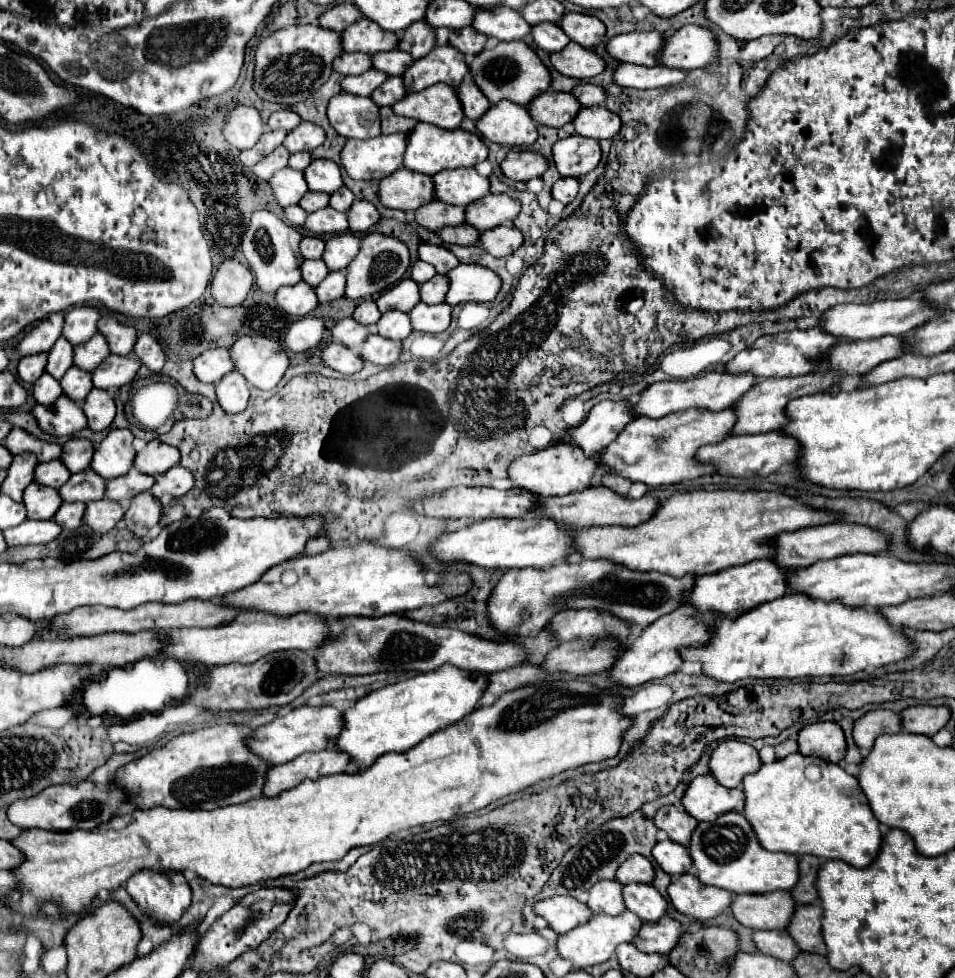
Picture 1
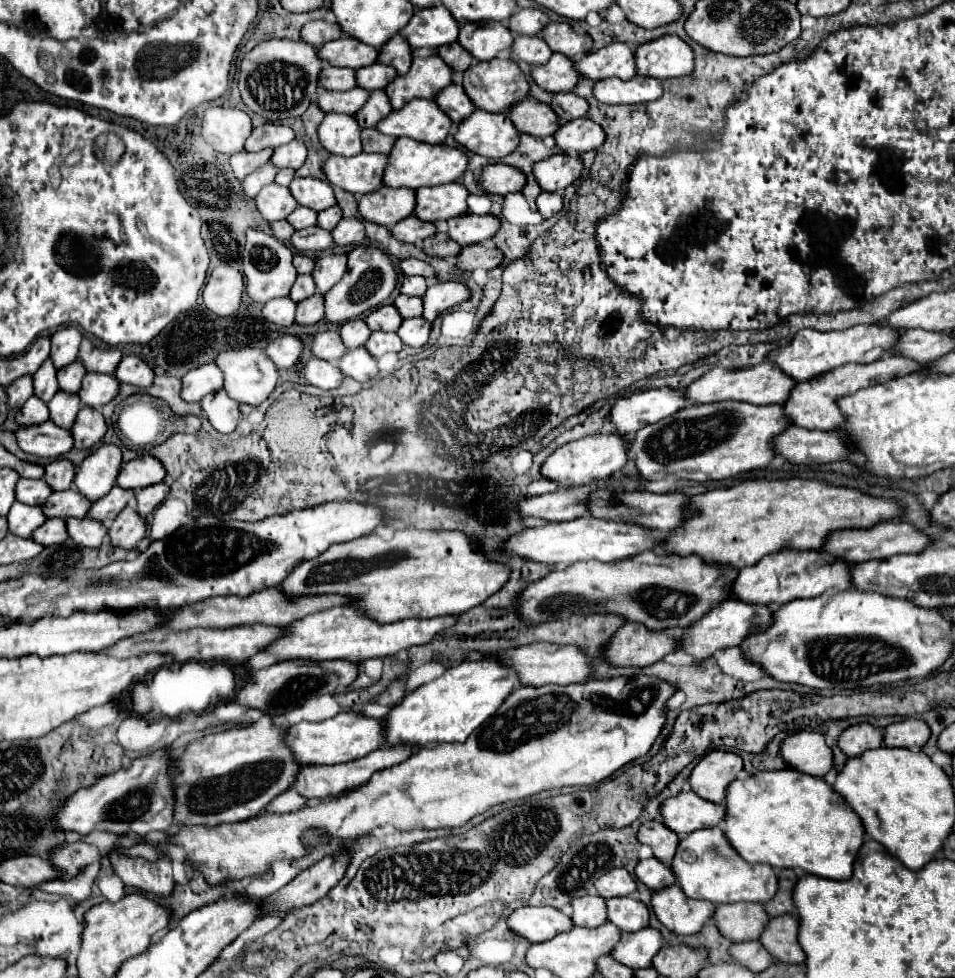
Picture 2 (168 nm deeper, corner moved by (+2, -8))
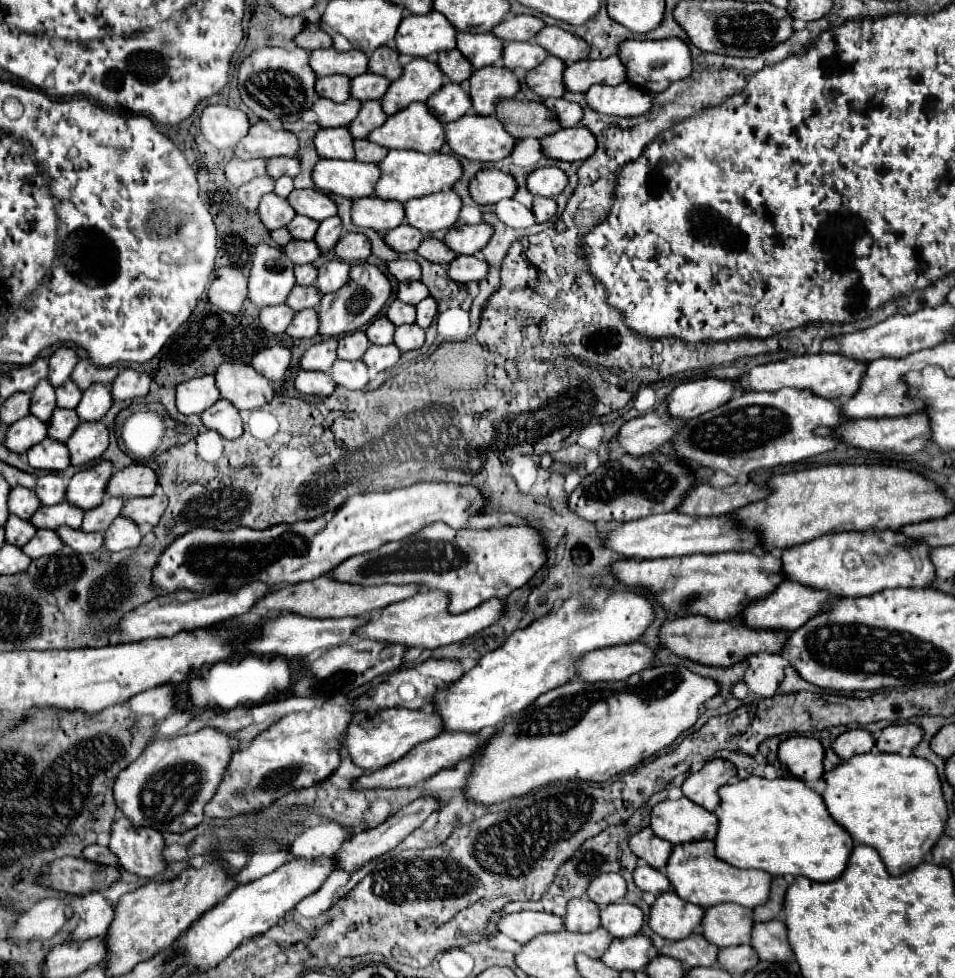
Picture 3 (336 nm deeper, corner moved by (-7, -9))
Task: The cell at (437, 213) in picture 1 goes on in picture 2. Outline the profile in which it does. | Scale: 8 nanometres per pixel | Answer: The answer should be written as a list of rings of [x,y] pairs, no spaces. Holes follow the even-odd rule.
[[[414,216],[404,218],[402,222],[398,222],[396,226],[390,228],[390,234],[400,240],[400,242],[408,242],[408,244],[416,244],[422,242],[424,238],[430,238],[436,232],[436,226],[432,222],[420,222]]]

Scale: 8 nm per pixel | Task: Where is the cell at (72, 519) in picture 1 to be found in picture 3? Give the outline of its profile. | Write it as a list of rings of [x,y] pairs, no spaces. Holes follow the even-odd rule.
[[[39,529],[37,535],[23,547],[23,551],[31,557],[31,559],[39,559],[43,555],[53,555],[63,547],[63,541],[59,539],[59,535],[53,529]]]

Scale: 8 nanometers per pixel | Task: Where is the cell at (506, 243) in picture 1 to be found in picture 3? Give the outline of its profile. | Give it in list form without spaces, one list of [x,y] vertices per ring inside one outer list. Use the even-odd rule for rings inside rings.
[[[457,255],[447,269],[447,275],[457,283],[481,281],[489,271],[489,263],[479,255]]]

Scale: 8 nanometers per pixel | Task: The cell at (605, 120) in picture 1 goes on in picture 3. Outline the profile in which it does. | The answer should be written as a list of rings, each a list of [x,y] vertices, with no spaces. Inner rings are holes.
[[[569,127],[541,139],[543,153],[561,161],[583,161],[597,149],[597,139],[587,127]]]

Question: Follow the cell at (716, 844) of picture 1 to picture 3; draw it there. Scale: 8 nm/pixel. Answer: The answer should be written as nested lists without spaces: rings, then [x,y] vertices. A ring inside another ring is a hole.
[[[691,841],[673,847],[673,853],[667,863],[667,877],[679,897],[699,907],[713,907],[719,903],[739,903],[743,907],[757,907],[759,903],[767,903],[771,893],[771,875],[759,869],[735,869],[733,865],[721,861],[715,855],[715,841]]]

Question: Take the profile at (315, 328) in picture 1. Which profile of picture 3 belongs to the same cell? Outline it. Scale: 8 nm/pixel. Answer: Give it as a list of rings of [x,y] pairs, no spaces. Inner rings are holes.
[[[281,345],[259,351],[259,355],[255,355],[255,361],[251,361],[251,365],[261,375],[267,375],[267,379],[271,381],[281,379],[283,373],[289,369],[289,363],[291,363],[291,351]]]

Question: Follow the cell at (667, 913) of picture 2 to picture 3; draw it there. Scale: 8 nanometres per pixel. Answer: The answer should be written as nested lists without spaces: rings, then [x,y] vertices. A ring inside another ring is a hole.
[[[667,891],[659,895],[657,901],[651,905],[649,925],[663,939],[679,941],[691,935],[701,925],[703,913],[703,907],[683,901],[675,891]]]

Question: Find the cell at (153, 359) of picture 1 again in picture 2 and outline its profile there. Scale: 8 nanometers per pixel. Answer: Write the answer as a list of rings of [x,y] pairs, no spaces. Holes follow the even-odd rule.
[[[124,356],[114,372],[114,378],[120,384],[132,384],[136,388],[148,388],[152,386],[152,378],[154,372],[150,370],[150,366],[138,358],[138,356]]]

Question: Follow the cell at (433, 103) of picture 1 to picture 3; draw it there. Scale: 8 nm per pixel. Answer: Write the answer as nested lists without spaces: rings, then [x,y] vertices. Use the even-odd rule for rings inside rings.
[[[411,103],[407,109],[391,115],[369,135],[369,139],[389,149],[415,149],[433,153],[443,147],[445,129],[425,103]]]

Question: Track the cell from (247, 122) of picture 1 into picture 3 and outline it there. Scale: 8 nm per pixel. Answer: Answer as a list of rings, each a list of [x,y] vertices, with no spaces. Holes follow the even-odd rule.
[[[209,105],[201,113],[201,131],[217,149],[233,149],[249,133],[249,117],[241,109]]]

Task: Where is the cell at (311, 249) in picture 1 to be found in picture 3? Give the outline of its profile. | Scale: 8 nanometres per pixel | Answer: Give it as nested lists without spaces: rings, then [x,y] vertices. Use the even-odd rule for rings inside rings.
[[[297,265],[295,277],[297,277],[299,285],[313,285],[317,279],[317,269],[313,265]]]

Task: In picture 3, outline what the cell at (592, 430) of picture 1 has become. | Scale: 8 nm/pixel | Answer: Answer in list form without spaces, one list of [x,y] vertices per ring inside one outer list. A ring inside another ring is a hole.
[[[699,379],[699,381],[687,381],[679,383],[669,395],[667,395],[667,415],[679,417],[679,419],[691,419],[699,417],[713,407],[719,407],[725,403],[727,397],[731,397],[739,387],[731,381],[721,379]]]

